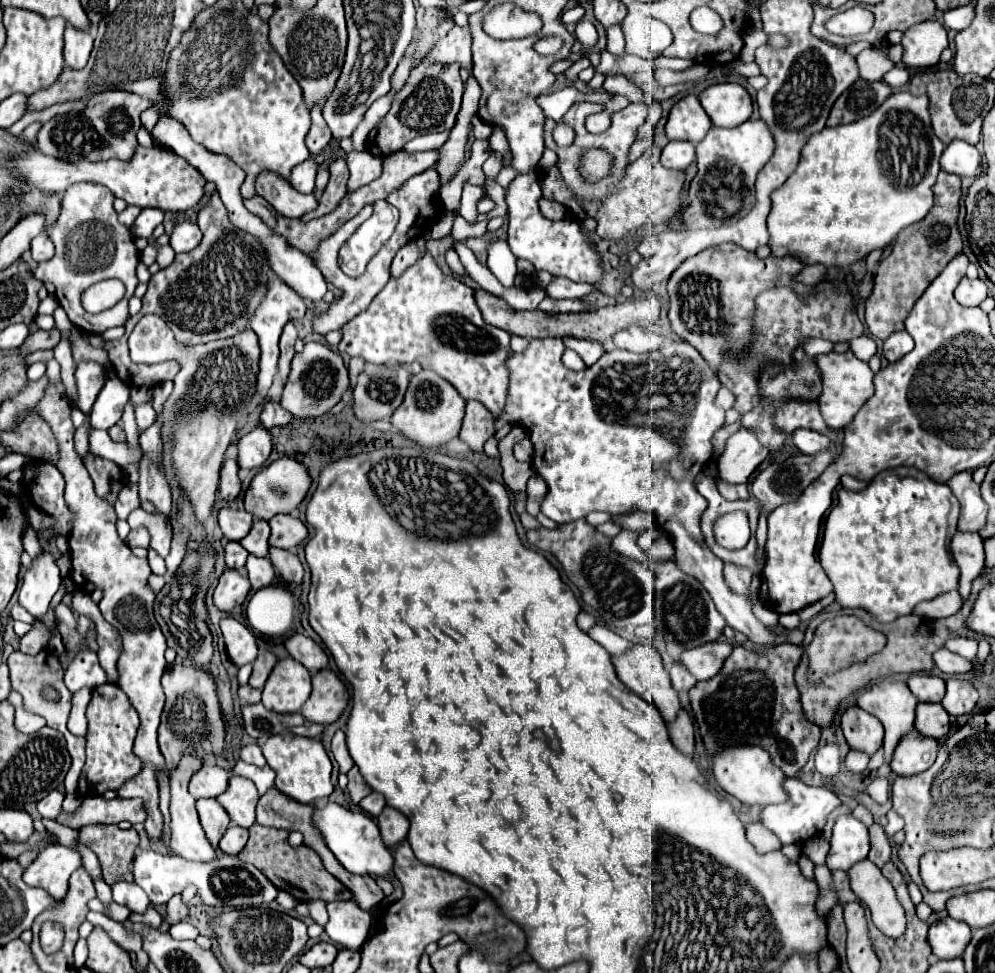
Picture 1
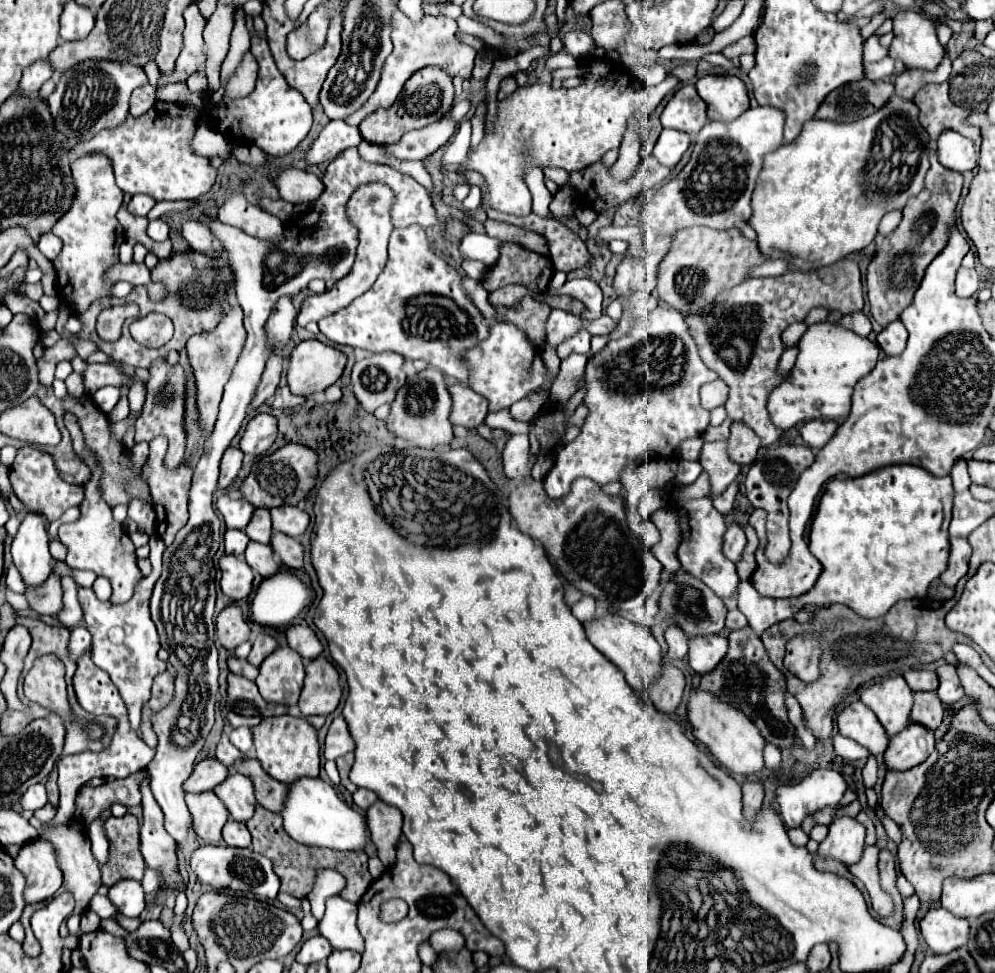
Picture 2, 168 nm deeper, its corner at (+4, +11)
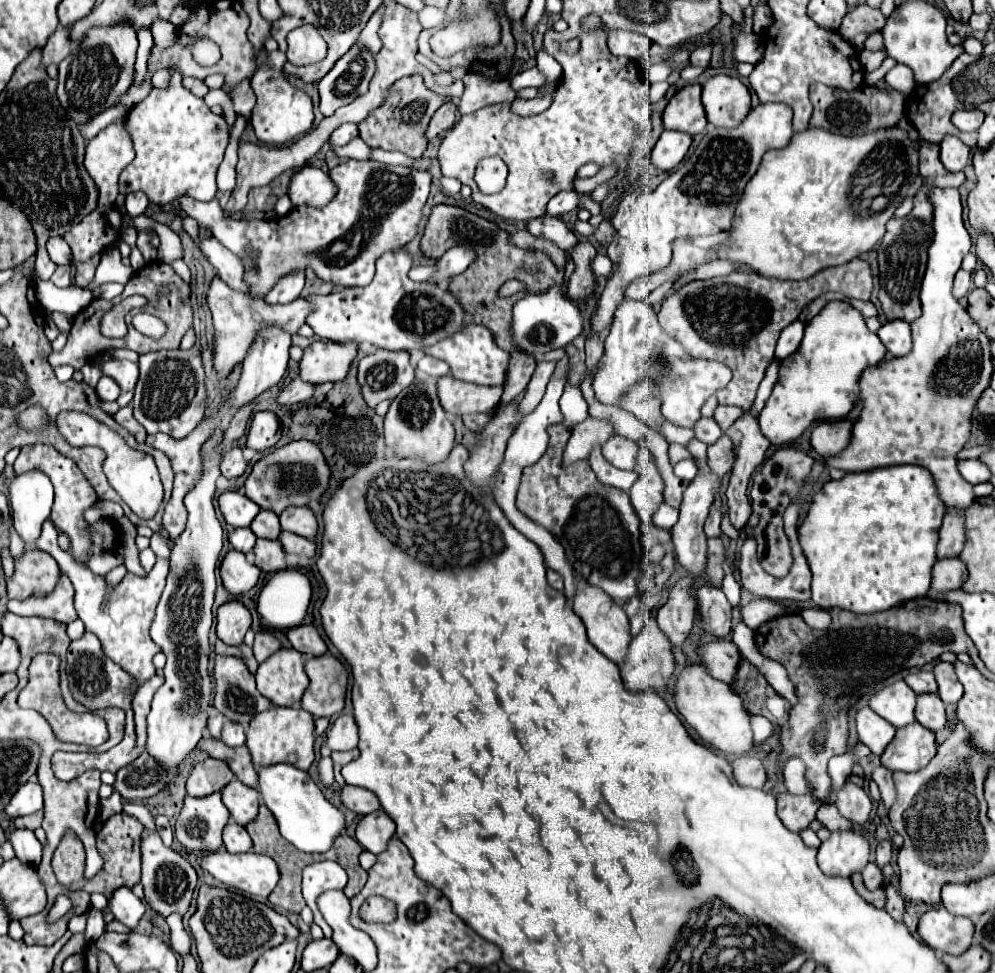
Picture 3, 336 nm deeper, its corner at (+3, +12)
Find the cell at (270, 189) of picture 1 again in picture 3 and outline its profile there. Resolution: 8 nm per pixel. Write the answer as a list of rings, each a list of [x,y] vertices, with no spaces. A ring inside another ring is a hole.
[[[305,165],[289,183],[289,197],[293,205],[309,205],[315,209],[325,207],[337,195],[337,185],[327,173],[317,167]]]

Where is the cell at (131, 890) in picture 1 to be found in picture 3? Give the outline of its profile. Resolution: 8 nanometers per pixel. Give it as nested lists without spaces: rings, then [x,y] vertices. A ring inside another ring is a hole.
[[[121,887],[113,893],[109,907],[111,907],[111,913],[115,915],[115,919],[119,923],[123,923],[125,927],[129,927],[131,931],[137,927],[139,919],[145,913],[145,903],[141,899],[137,899],[133,895],[133,891],[127,887]]]

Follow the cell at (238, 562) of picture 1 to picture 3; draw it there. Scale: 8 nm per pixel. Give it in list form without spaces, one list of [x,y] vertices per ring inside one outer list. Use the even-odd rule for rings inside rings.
[[[249,527],[247,529],[233,529],[229,533],[229,543],[241,553],[249,553],[255,547],[255,541],[257,541],[257,537]]]

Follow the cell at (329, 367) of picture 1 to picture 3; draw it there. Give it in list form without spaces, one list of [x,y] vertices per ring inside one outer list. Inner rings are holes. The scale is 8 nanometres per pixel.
[[[315,341],[311,343],[301,359],[301,379],[313,385],[325,381],[341,381],[353,359],[357,357],[357,343],[331,343]]]

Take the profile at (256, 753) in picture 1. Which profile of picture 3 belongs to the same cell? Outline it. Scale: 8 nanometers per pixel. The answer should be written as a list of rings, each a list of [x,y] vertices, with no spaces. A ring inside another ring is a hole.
[[[225,721],[223,729],[221,729],[221,741],[229,747],[239,747],[245,745],[245,729],[241,723],[233,723],[233,721]]]

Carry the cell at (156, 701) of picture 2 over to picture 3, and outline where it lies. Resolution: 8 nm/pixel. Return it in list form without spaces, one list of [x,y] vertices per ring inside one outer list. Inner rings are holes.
[[[155,675],[151,677],[147,683],[143,683],[137,693],[135,693],[135,699],[133,699],[133,711],[135,711],[135,731],[137,731],[137,741],[135,741],[135,747],[137,749],[143,749],[145,747],[145,741],[147,741],[147,731],[145,731],[145,717],[149,713],[149,705],[151,705],[151,699],[155,695],[155,691],[163,685],[163,677],[161,675]]]

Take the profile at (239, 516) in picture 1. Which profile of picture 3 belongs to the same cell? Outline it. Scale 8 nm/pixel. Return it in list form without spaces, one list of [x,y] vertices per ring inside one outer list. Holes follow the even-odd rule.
[[[225,491],[219,497],[219,509],[227,525],[231,527],[249,527],[255,515],[261,511],[247,495],[241,491]]]

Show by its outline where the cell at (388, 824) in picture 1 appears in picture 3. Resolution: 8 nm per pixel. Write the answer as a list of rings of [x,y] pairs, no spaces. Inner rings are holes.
[[[381,809],[363,817],[355,831],[355,837],[363,845],[363,849],[367,849],[375,855],[379,855],[381,851],[387,849],[387,843],[393,835],[395,835],[395,823]]]

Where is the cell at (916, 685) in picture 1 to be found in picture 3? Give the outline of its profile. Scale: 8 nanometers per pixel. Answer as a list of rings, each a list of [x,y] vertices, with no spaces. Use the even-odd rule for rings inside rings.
[[[917,671],[905,677],[905,683],[915,691],[915,693],[937,693],[937,683],[931,671]]]

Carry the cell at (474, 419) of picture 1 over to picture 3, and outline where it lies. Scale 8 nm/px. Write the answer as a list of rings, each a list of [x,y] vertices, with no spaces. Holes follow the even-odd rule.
[[[451,375],[439,377],[437,393],[447,413],[487,413],[501,401],[501,387],[485,387],[467,381],[459,381]]]

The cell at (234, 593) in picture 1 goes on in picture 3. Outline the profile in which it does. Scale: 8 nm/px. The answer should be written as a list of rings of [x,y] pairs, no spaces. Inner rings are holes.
[[[231,549],[221,563],[223,587],[231,595],[247,593],[251,587],[255,587],[255,583],[259,581],[259,575],[261,575],[259,567],[249,563],[247,557],[235,549]]]

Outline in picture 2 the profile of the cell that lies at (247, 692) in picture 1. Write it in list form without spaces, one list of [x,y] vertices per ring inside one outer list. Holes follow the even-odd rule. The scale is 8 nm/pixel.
[[[230,656],[230,658],[228,658],[228,666],[230,666],[230,670],[232,670],[234,674],[244,676],[244,678],[248,678],[248,680],[256,680],[256,676],[258,676],[258,668],[254,668],[252,664],[248,664],[246,660],[238,660],[236,656]]]

